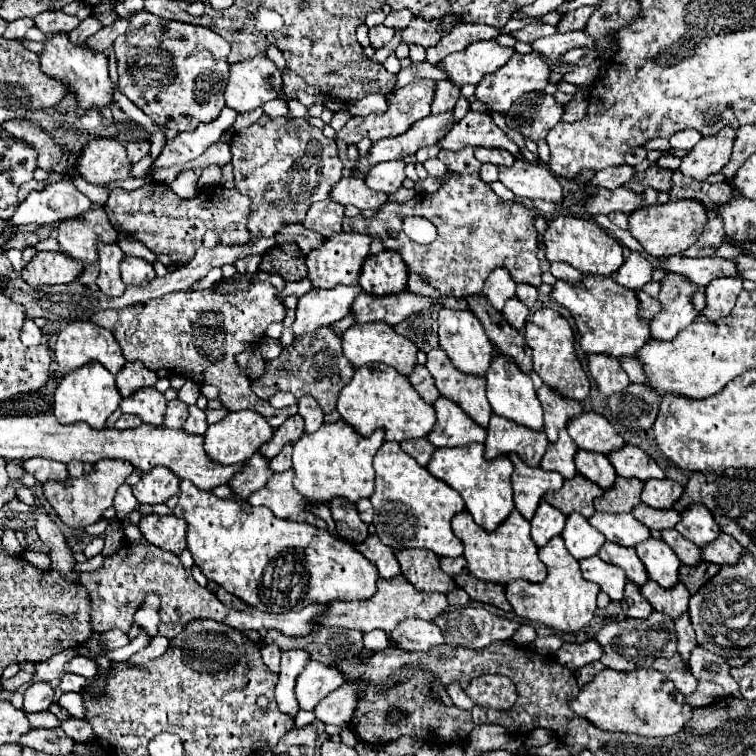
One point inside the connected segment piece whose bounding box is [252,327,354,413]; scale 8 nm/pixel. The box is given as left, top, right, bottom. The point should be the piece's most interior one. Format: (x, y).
(307, 367)

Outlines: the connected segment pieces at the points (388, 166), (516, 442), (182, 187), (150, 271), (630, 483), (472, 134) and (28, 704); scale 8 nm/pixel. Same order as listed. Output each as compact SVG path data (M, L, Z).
M384 161L378 163L366 173L366 185L370 189L382 191L382 193L394 193L402 187L402 181L406 179L404 175L404 161Z
M492 413L490 425L488 425L488 437L486 437L486 453L484 453L486 459L496 459L502 453L504 455L516 453L522 457L524 463L528 463L532 467L532 465L540 465L540 459L546 453L546 447L548 447L548 441L546 441L544 431L534 433L532 429L526 429L522 425L514 425L514 421L506 421L504 417L498 417L496 413Z
M182 171L172 183L170 183L172 191L182 197L182 199L190 199L198 193L198 175L194 171Z
M126 255L122 259L120 271L122 271L122 281L126 285L146 285L148 281L152 281L156 277L152 263L144 261L140 257L132 257L132 255Z
M616 477L614 485L604 491L604 495L594 501L596 511L608 511L608 513L628 513L632 507L640 503L644 483L638 479L624 479Z
M468 111L464 119L458 121L438 145L452 151L462 149L464 145L502 147L508 149L514 157L520 157L520 147L492 121L486 111Z
M34 681L24 691L24 711L38 713L46 711L54 703L54 689L44 681Z

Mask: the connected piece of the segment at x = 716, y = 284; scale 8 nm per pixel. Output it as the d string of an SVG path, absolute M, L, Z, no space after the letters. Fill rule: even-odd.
M720 277L706 287L706 309L702 311L710 321L726 317L742 291L742 277Z

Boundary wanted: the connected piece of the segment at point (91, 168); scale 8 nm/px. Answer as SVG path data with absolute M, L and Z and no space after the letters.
M116 139L90 141L82 151L78 173L90 183L108 183L128 179L132 161L126 155L126 147Z

